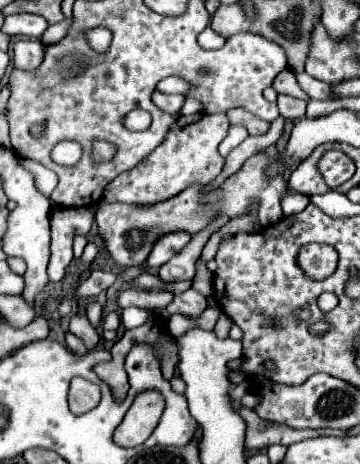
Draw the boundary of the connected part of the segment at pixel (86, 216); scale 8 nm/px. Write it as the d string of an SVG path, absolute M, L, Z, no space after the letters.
M59 207L51 215L51 259L49 259L49 279L61 281L65 269L73 259L73 237L75 233L89 233L93 225L91 209L65 209Z

